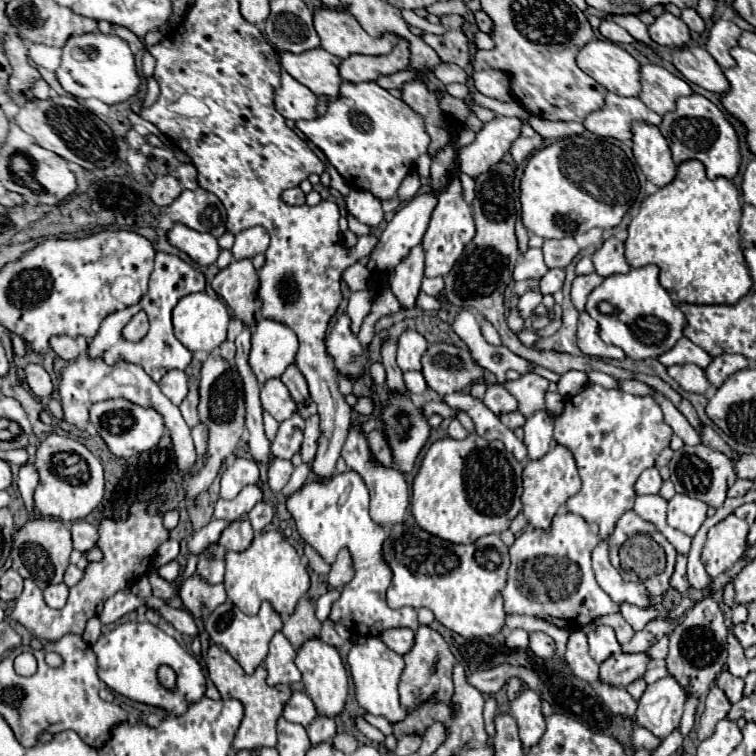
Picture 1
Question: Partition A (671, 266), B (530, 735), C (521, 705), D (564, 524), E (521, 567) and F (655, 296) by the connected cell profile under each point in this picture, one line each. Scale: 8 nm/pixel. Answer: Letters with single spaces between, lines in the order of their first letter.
A
B C
D E
F

